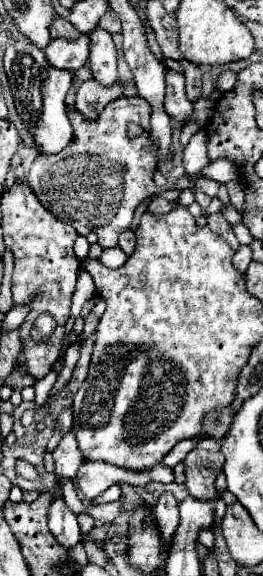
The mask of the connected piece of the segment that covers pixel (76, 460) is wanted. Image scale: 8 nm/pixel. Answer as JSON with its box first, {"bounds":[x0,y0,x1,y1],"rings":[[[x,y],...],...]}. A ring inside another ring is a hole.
{"bounds":[53,429,83,481],"rings":[[[71,429],[63,435],[57,449],[53,451],[53,459],[55,459],[55,475],[59,481],[63,477],[71,479],[77,475],[77,469],[83,463],[83,455],[79,453],[79,447],[75,441],[75,429]]]}

